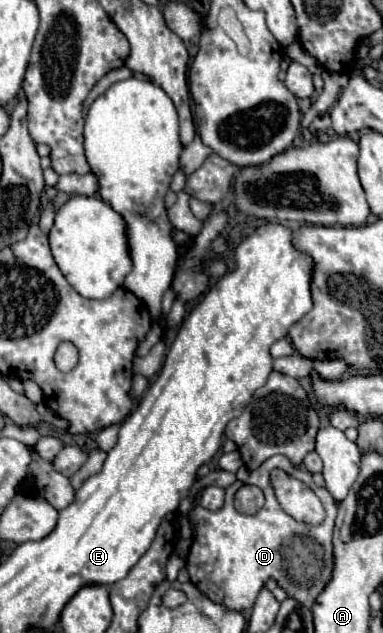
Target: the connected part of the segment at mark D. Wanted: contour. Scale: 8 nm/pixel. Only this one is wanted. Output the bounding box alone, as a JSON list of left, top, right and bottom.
[186,456,336,612]

